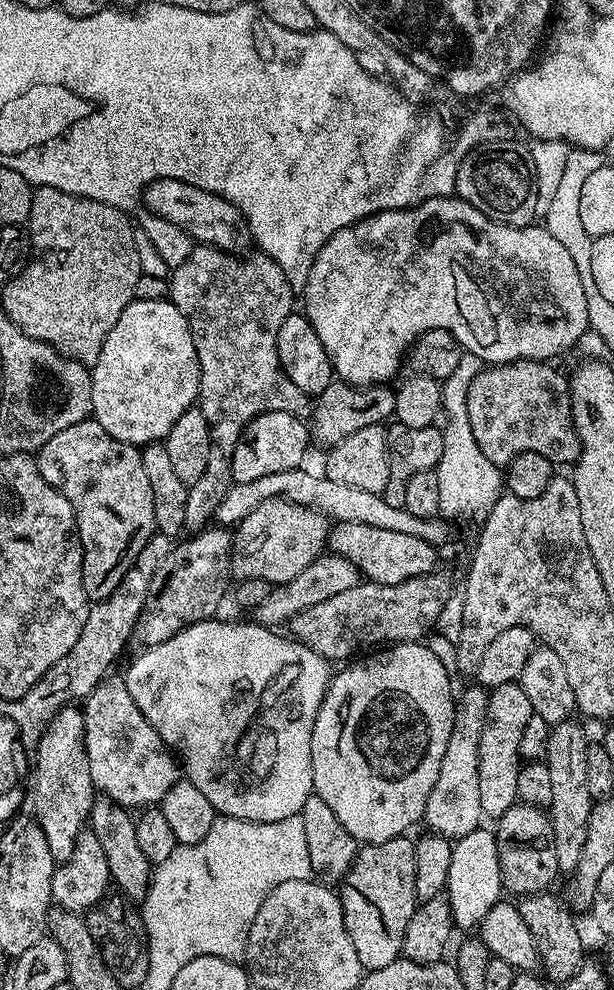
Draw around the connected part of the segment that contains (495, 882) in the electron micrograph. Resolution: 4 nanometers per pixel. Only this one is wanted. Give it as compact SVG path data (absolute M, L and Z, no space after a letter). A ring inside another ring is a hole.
M481 826L470 830L470 834L461 836L452 845L450 854L450 878L446 895L452 907L452 919L455 927L472 930L492 907L501 903L502 885L500 882L500 863L496 834L491 827Z

